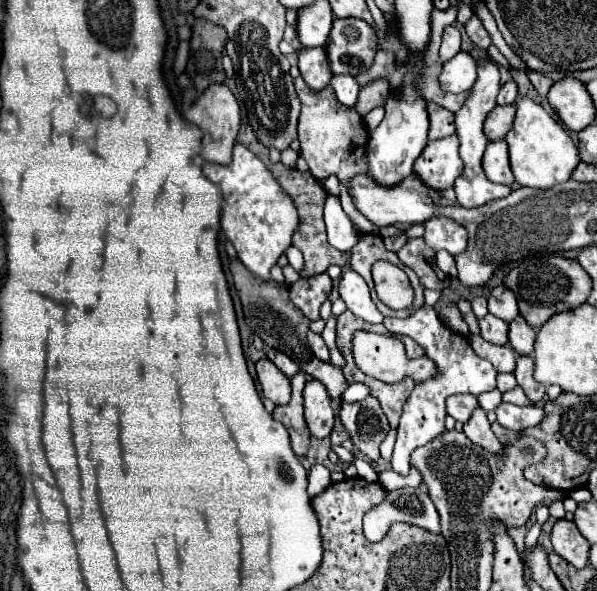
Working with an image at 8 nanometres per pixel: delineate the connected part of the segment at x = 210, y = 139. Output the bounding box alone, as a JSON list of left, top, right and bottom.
[183,83,241,163]

